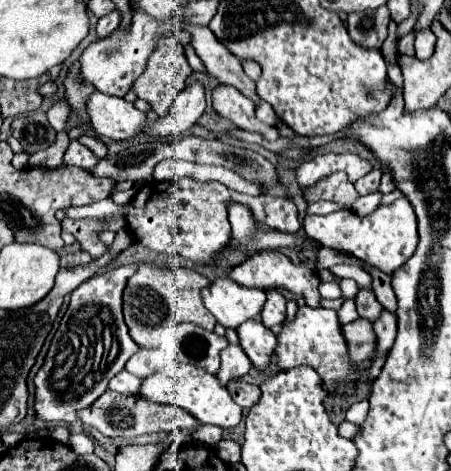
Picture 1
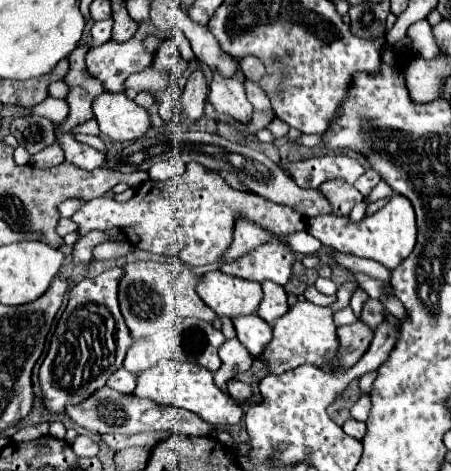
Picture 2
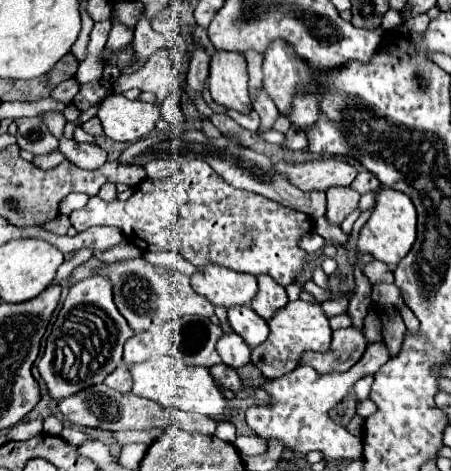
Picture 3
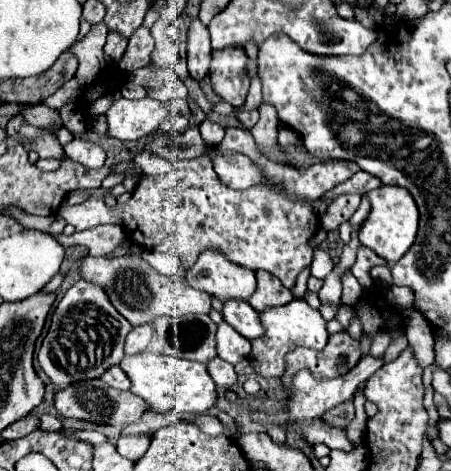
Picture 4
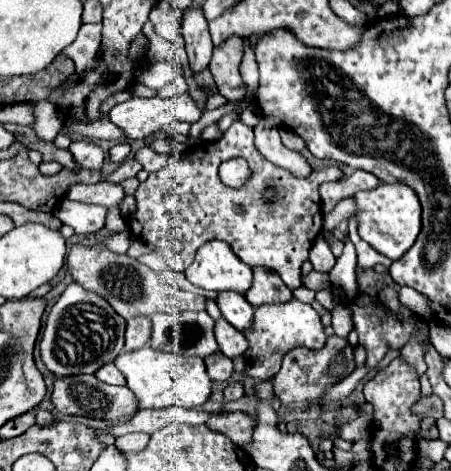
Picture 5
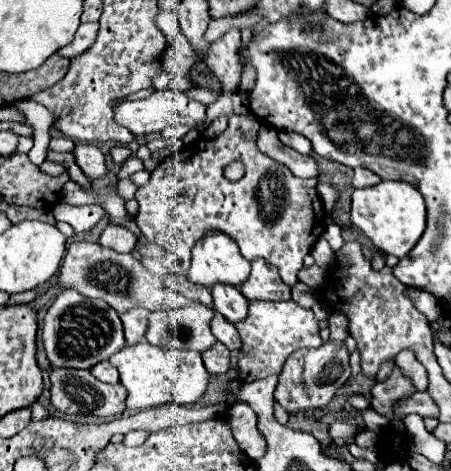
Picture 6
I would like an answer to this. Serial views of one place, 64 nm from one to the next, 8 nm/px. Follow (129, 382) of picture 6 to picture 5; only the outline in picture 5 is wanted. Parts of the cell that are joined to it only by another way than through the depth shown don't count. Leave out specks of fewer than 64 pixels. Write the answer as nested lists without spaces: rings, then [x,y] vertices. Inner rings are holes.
[[[144,346],[136,352],[120,354],[114,364],[124,374],[128,388],[140,400],[140,408],[154,408],[154,410],[170,408],[170,406],[198,408],[206,404],[212,394],[212,380],[206,372],[204,360],[200,358],[176,356],[172,352],[160,352],[160,350],[152,350],[150,346]]]

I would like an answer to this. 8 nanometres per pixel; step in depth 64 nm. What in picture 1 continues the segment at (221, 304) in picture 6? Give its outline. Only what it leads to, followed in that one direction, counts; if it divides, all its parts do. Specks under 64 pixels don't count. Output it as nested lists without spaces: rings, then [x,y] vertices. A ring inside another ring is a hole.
[[[248,320],[248,324],[242,324],[238,328],[238,336],[240,336],[240,346],[246,352],[246,356],[250,358],[252,366],[258,372],[264,372],[270,364],[276,344],[278,344],[274,332],[264,328],[262,322]]]

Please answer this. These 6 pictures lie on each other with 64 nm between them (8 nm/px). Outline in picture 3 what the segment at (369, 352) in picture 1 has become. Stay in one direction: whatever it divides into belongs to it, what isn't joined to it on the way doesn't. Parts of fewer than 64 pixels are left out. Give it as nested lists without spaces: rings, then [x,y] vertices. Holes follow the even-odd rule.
[[[350,326],[334,332],[332,348],[328,354],[318,354],[318,352],[306,352],[302,356],[302,364],[310,364],[316,368],[316,372],[344,372],[350,370],[364,354],[368,346],[368,338],[364,336],[362,330]]]

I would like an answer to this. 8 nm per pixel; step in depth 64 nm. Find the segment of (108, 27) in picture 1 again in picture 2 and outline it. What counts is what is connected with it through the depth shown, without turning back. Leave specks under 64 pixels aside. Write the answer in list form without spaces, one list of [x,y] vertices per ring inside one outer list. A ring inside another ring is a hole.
[[[106,18],[106,20],[100,20],[94,24],[92,28],[92,46],[100,46],[104,42],[108,42],[112,38],[112,24],[114,20],[112,18]]]

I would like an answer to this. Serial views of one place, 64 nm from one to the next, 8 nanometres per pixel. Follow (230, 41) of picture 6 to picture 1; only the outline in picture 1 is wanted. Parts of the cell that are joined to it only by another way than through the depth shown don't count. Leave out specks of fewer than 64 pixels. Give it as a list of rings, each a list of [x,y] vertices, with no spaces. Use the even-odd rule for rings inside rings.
[[[220,84],[214,94],[214,110],[224,116],[226,120],[230,120],[234,126],[248,130],[248,132],[258,132],[262,134],[266,140],[276,140],[276,128],[262,124],[256,114],[254,114],[254,102],[250,98],[246,98],[242,92],[238,92],[234,86],[228,84]]]

